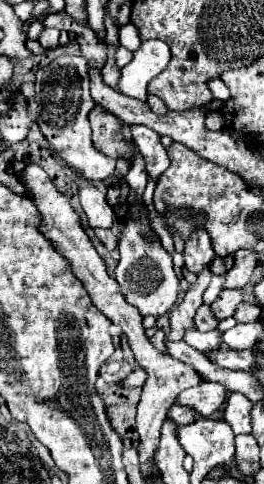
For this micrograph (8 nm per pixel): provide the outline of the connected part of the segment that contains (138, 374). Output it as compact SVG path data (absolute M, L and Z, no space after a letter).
M137 368L137 370L133 370L125 380L121 380L121 384L125 384L127 388L129 388L129 386L143 386L145 380L147 380L147 372L145 372L143 368Z

